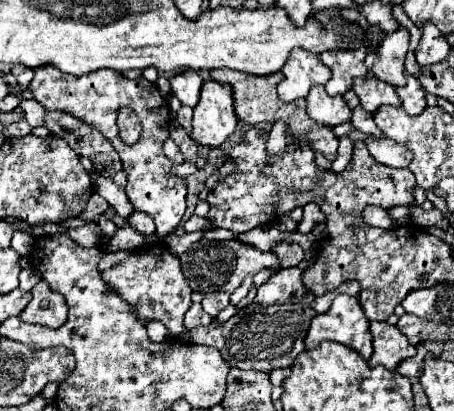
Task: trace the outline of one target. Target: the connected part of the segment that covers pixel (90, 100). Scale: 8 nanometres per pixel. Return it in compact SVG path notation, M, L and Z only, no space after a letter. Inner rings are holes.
M41 66L35 70L35 78L29 84L29 90L33 90L33 98L39 104L43 104L45 110L59 110L65 114L73 114L77 120L97 128L121 154L123 170L127 172L129 178L125 192L133 208L149 214L155 220L159 240L165 240L169 234L175 232L185 214L187 184L183 178L171 174L173 164L163 152L163 142L169 138L171 116L169 116L169 106L159 94L155 84L147 82L145 78L127 80L123 74L117 74L113 70L98 70L77 77L65 74L55 66ZM123 106L129 106L143 124L143 134L139 142L135 142L133 146L125 146L121 142L115 126L117 112Z

